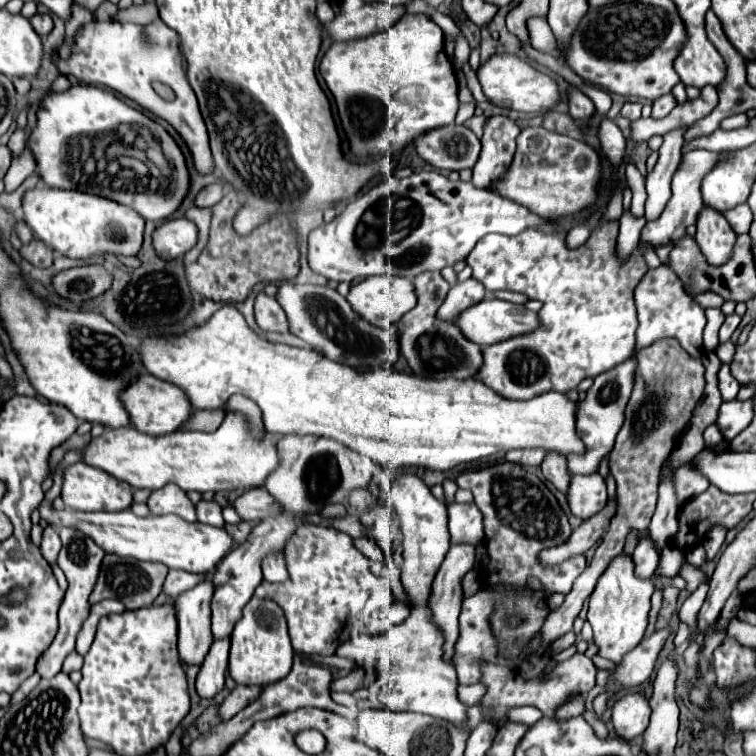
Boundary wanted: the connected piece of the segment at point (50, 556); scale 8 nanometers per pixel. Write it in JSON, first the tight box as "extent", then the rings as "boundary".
{"extent":[41,525,61,565],"boundary":[[[47,525],[43,529],[43,537],[41,537],[41,553],[49,565],[57,565],[55,561],[57,561],[59,551],[61,551],[61,539],[59,539],[57,531],[51,525]]]}

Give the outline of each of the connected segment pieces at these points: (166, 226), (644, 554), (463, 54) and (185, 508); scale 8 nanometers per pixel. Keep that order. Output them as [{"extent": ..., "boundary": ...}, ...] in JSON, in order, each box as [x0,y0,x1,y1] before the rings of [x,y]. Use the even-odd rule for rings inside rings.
[{"extent":[153,217,197,261],"boundary":[[[185,217],[161,223],[153,233],[153,247],[165,261],[183,257],[197,243],[197,225]]]},{"extent":[633,535,659,577],"boundary":[[[643,535],[633,551],[633,561],[635,561],[635,571],[639,577],[651,577],[657,561],[659,561],[659,553],[653,547],[653,539],[649,535]]]},{"extent":[454,35,471,70],"boundary":[[[460,35],[456,40],[454,51],[454,65],[456,70],[461,70],[463,64],[468,61],[470,52],[471,48],[467,40],[463,35]]]},{"extent":[147,485,195,521],"boundary":[[[165,485],[163,489],[157,489],[149,495],[147,507],[153,515],[179,515],[185,521],[195,521],[195,505],[189,501],[185,491],[177,489],[177,485]]]}]

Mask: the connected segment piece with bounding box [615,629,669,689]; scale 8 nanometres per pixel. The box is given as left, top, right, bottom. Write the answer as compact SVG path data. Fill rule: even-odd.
M657 629L649 639L641 641L631 653L625 655L621 665L615 669L615 689L633 687L649 679L667 635L669 629Z

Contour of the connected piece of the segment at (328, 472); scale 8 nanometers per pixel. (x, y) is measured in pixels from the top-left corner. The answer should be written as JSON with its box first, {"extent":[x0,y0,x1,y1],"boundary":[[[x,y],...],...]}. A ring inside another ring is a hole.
{"extent":[211,435,377,641],"boundary":[[[285,435],[279,439],[277,447],[281,453],[281,463],[279,469],[267,477],[265,489],[275,497],[277,505],[283,507],[283,513],[277,517],[267,517],[257,527],[253,527],[247,541],[233,549],[233,553],[229,553],[217,567],[213,577],[215,595],[211,601],[215,641],[231,635],[237,619],[241,617],[241,609],[251,599],[257,585],[263,581],[261,561],[271,553],[283,551],[285,543],[307,515],[319,515],[325,505],[343,503],[353,489],[367,487],[377,467],[371,459],[325,437]]]}

